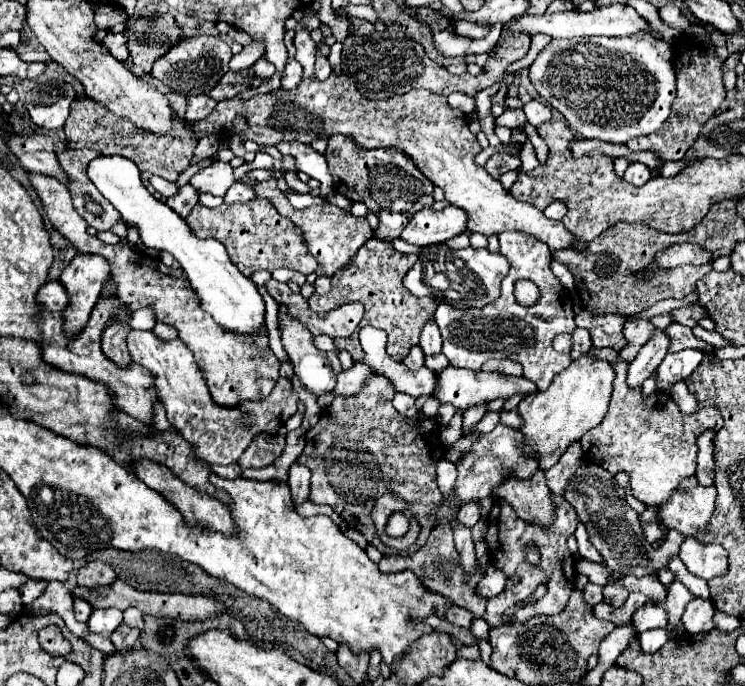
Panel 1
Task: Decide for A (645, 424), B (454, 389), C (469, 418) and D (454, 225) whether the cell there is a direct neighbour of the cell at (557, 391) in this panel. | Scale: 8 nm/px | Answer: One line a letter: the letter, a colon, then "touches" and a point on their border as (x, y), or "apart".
A: touches (608, 404)
B: touches (530, 393)
C: apart
D: apart

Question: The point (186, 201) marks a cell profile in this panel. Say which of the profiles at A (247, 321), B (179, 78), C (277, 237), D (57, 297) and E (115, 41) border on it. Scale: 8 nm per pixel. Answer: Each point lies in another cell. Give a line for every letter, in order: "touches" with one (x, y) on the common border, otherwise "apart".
A: touches (175, 211)
B: apart
C: touches (191, 210)
D: apart
E: apart

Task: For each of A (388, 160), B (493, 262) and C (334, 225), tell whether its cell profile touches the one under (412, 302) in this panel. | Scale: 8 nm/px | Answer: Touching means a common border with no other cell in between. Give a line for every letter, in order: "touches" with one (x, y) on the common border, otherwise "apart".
A: touches (382, 241)
B: touches (411, 291)
C: touches (353, 256)

